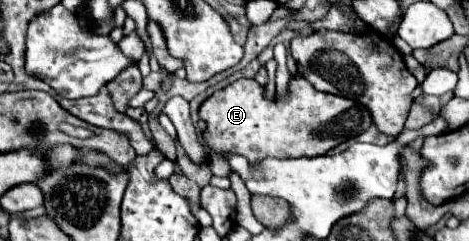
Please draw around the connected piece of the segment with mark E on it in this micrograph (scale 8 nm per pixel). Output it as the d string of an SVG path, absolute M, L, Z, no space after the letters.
M294 77L284 97L274 95L270 99L256 79L238 79L204 101L200 119L208 125L202 139L212 153L220 157L230 153L244 155L248 161L264 157L320 157L346 139L366 131L372 123L366 107L338 95L316 91L304 77Z

